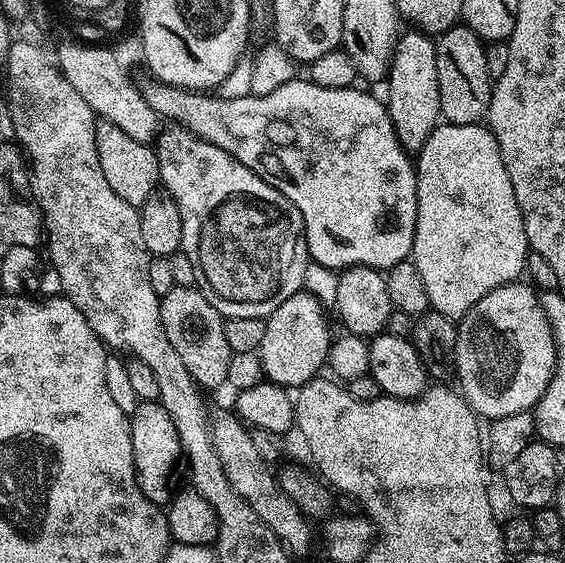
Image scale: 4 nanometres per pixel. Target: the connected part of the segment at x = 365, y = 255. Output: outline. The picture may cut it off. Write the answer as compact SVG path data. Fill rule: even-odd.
M297 76L291 82L274 88L274 92L242 99L223 99L219 96L208 98L212 96L204 92L198 92L195 98L192 98L192 91L189 90L186 94L176 94L176 106L172 106L172 110L176 110L176 114L180 114L180 124L183 124L183 127L188 129L191 134L222 148L230 156L234 156L234 160L238 160L243 166L253 170L258 177L266 180L266 184L270 184L275 190L282 192L282 196L286 196L286 200L294 203L304 221L308 257L313 263L335 272L349 270L352 266L369 266L386 272L394 264L405 261L412 252L414 228L416 227L416 167L409 151L405 150L403 144L396 138L387 105L381 99L379 102L374 95L367 94L366 91L360 89L351 86L322 88L311 80Z

